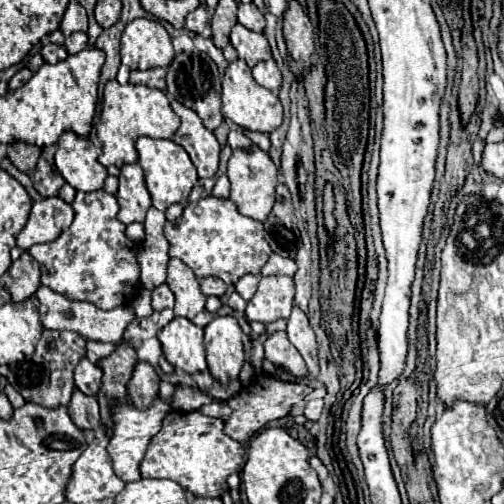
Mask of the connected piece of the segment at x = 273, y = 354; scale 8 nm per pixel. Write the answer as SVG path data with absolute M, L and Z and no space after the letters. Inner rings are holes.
M273 332L265 340L265 358L275 366L291 372L293 376L307 376L307 366L297 352L297 348L289 342L285 332Z

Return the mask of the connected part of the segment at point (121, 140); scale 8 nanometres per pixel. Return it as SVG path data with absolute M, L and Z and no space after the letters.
M109 80L105 90L103 90L103 106L101 106L101 118L99 124L95 126L97 138L101 140L103 156L99 162L103 166L125 166L125 164L135 164L139 154L135 148L135 142L139 136L149 136L149 138L171 138L177 128L179 128L179 118L171 110L169 100L165 92L147 88L147 86L133 86L125 84L121 86L117 80Z

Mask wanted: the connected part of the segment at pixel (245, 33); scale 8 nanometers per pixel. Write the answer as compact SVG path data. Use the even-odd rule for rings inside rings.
M235 24L231 30L231 44L237 50L239 58L245 60L251 68L263 60L271 58L271 48L265 34L257 34L241 24Z

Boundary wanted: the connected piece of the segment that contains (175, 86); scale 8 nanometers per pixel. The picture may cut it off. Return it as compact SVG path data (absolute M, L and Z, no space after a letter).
M177 54L173 62L167 68L167 92L175 100L179 100L183 106L195 110L203 124L209 130L215 130L221 122L221 76L217 70L217 64L209 58L209 54Z

